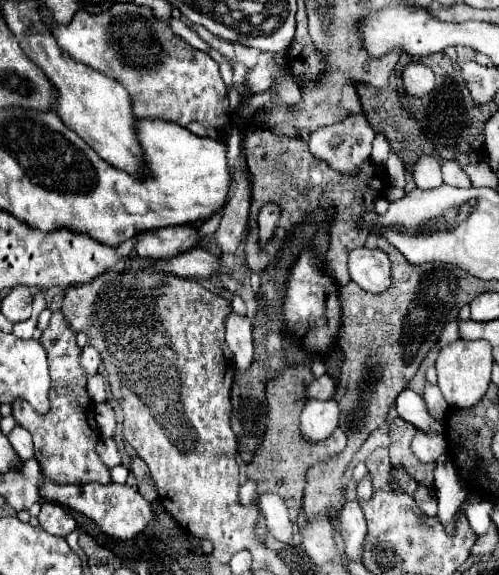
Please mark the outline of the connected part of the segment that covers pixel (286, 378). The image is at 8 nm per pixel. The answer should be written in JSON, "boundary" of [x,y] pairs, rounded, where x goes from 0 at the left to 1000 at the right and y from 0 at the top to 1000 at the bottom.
{"boundary":[[[589,638],[589,642],[573,642],[565,652],[557,652],[549,663],[537,666],[533,690],[537,690],[541,715],[537,715],[533,753],[529,753],[529,767],[525,767],[513,795],[505,798],[505,805],[497,809],[497,819],[493,819],[497,833],[517,840],[517,857],[545,854],[545,857],[561,857],[573,868],[585,906],[597,906],[601,875],[609,868],[617,812],[685,788],[685,781],[693,777],[693,753],[681,743],[649,767],[613,767],[605,760],[597,725],[621,694],[613,683],[613,673],[625,663],[629,663],[629,652],[617,638],[605,638],[605,642]]]}

